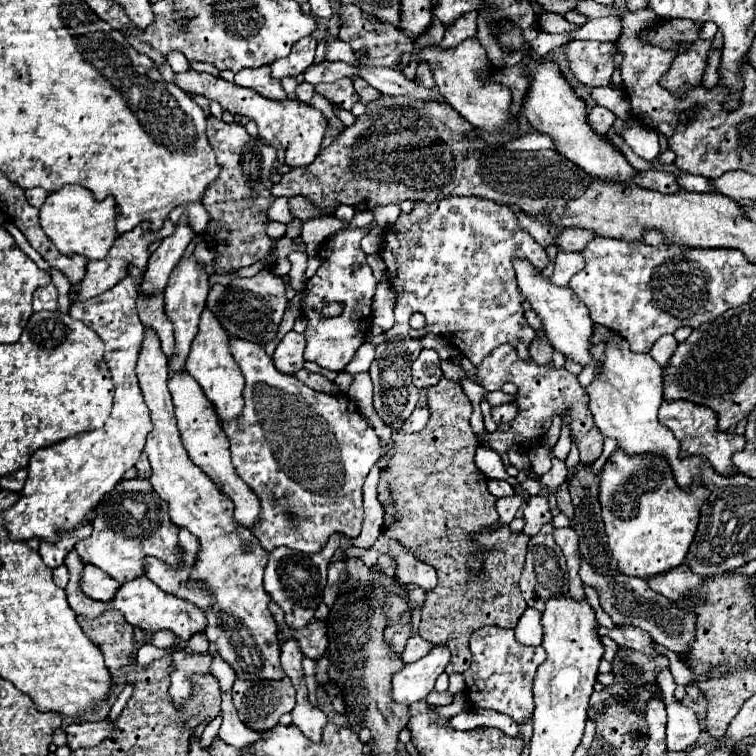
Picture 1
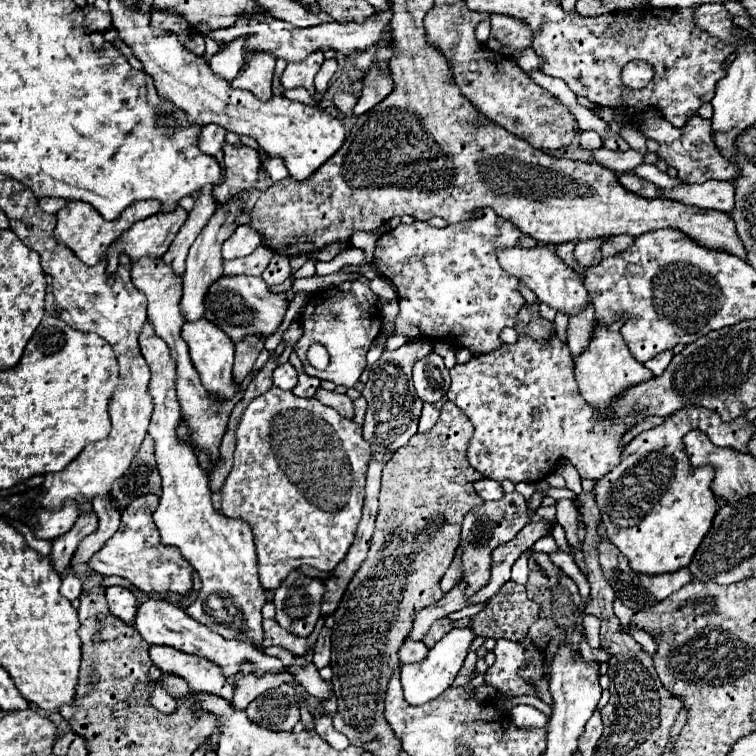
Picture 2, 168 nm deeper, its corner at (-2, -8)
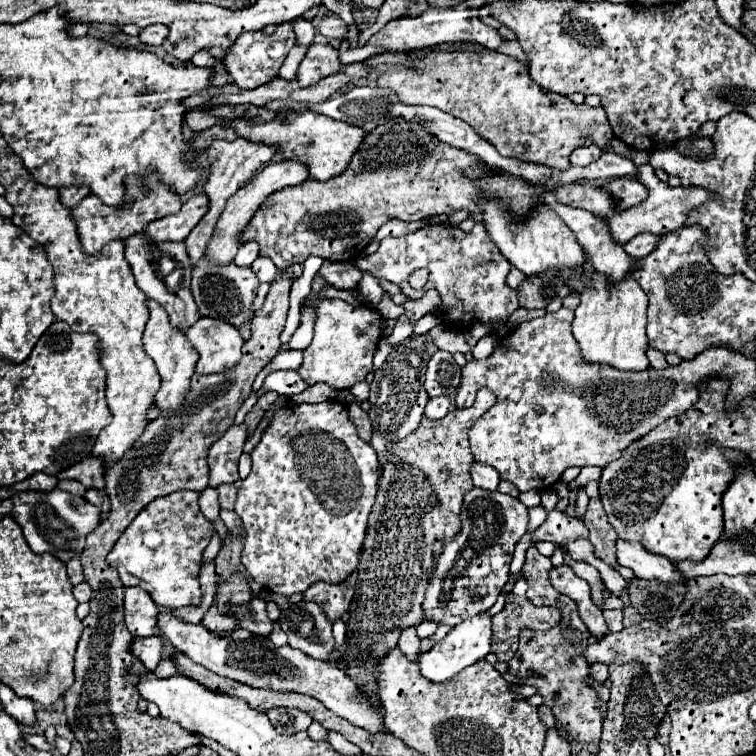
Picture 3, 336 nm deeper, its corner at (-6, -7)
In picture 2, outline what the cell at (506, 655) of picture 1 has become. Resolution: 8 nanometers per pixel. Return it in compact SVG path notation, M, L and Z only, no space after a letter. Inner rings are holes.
M498 640L494 654L496 662L494 666L488 668L486 682L492 684L498 692L504 692L508 696L522 696L522 694L534 696L532 686L518 676L518 670L524 668L526 664L524 648L520 648L520 642Z

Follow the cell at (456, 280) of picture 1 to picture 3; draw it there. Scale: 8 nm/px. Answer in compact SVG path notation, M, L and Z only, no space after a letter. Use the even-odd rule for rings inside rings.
M482 219L476 221L468 233L452 225L442 225L432 229L418 229L404 237L384 237L378 251L356 261L356 267L360 271L370 271L374 277L396 283L410 299L420 299L428 289L436 289L442 297L442 303L438 305L442 321L462 331L474 323L482 323L488 329L498 329L508 321L510 313L520 307L518 291L506 285L506 275L510 273L512 265L490 241ZM416 267L430 271L430 279L420 291L408 285L408 275Z

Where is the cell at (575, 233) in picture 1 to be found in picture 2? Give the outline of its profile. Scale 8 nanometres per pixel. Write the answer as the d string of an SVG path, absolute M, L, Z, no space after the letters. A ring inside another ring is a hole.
M612 236L604 242L604 248L602 248L602 258L610 258L618 252L624 252L626 248L630 248L634 244L634 236Z

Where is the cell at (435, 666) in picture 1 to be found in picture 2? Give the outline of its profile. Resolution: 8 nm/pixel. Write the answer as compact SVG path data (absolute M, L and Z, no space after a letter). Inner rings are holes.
M454 628L434 648L430 648L428 656L422 662L402 666L402 688L404 688L406 702L412 706L424 704L424 702L440 696L446 688L450 688L470 652L474 638L476 638L476 634L472 628Z

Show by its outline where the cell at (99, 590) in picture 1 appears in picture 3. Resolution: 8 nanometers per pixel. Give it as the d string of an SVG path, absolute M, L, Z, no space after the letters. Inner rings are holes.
M126 587L124 591L124 615L126 627L134 637L152 637L158 635L156 615L158 605L152 597L140 587Z

